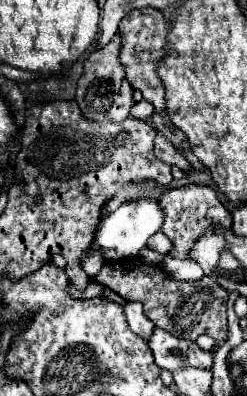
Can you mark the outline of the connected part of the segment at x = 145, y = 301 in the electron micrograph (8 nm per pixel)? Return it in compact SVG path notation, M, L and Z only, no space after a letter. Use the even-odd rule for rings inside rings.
M118 259L106 261L92 277L92 281L100 281L100 285L120 293L126 301L138 301L144 307L144 315L160 329L168 329L170 333L194 341L198 335L210 335L218 343L228 339L228 321L226 321L226 301L228 291L222 289L210 277L202 277L194 285L186 281L176 281L168 277L162 269L142 265L138 259Z

